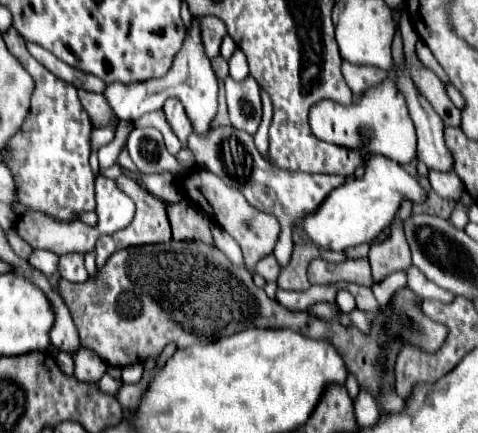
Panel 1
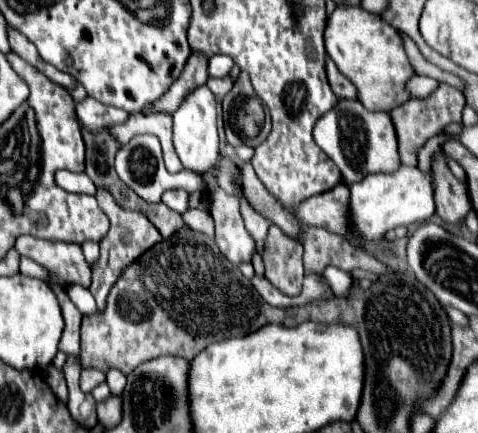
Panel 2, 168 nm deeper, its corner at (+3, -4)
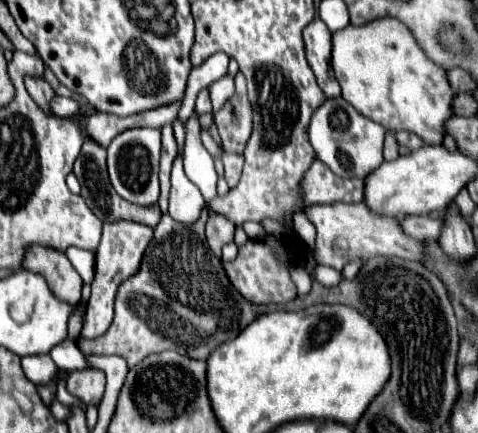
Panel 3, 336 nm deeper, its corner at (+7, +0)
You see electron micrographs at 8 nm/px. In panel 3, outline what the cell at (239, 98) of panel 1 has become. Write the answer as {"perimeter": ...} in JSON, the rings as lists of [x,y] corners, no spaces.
{"perimeter":[[[241,74],[235,76],[233,98],[215,114],[215,124],[221,136],[223,150],[243,154],[243,148],[253,130],[253,120],[251,120],[251,108],[247,100],[245,78]]]}

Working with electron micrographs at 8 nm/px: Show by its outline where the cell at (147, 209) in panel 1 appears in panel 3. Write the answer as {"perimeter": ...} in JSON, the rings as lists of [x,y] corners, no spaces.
{"perimeter":[[[121,220],[121,222],[113,222],[113,224],[107,222],[103,226],[103,236],[97,246],[97,270],[95,270],[95,278],[91,284],[91,298],[87,302],[85,326],[81,330],[83,338],[93,340],[93,338],[103,336],[109,330],[111,320],[113,320],[113,302],[115,302],[117,288],[121,282],[125,282],[127,278],[131,278],[133,274],[139,272],[143,252],[151,238],[153,238],[153,230],[149,226],[141,226],[137,222]]]}

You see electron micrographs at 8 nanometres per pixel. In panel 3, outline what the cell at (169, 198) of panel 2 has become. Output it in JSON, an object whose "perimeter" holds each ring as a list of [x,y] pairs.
{"perimeter":[[[165,126],[161,128],[161,134],[163,134],[163,148],[161,148],[161,158],[159,161],[159,182],[161,182],[161,196],[158,198],[158,205],[161,208],[161,212],[165,214],[167,212],[167,198],[169,198],[169,174],[171,174],[171,166],[173,166],[173,160],[177,158],[177,142],[175,142],[175,136],[173,136],[173,128],[171,126]]]}

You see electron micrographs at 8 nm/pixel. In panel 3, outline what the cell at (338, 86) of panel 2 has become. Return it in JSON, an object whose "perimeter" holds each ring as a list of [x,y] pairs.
{"perimeter":[[[315,18],[303,30],[305,56],[311,66],[319,88],[327,98],[339,98],[341,86],[331,70],[331,32],[321,18]]]}

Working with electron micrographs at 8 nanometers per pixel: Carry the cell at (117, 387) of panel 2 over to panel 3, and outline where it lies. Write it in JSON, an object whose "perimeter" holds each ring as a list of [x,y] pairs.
{"perimeter":[[[65,340],[61,344],[57,344],[53,350],[51,350],[51,358],[53,362],[57,364],[59,370],[67,370],[67,372],[73,372],[73,370],[82,370],[87,368],[87,362],[85,362],[85,356],[81,354],[81,350],[77,348],[77,342],[73,340]]]}

